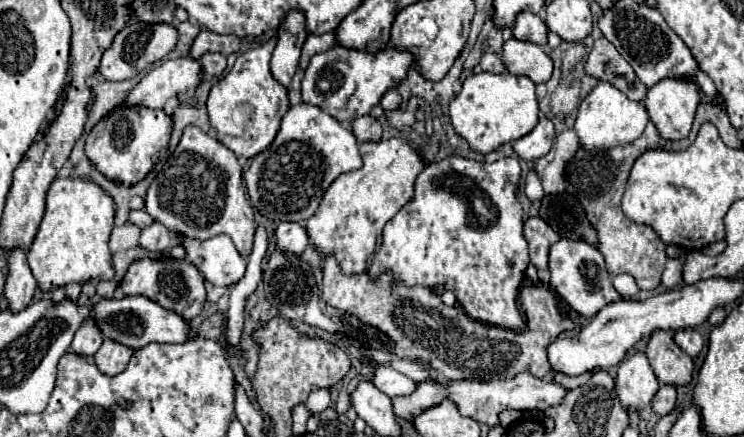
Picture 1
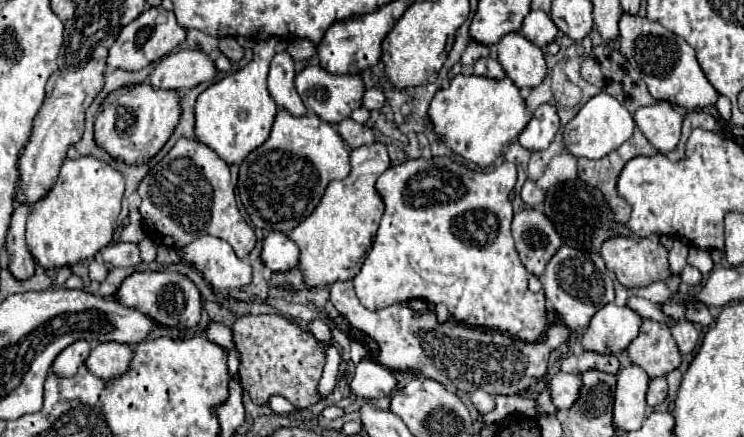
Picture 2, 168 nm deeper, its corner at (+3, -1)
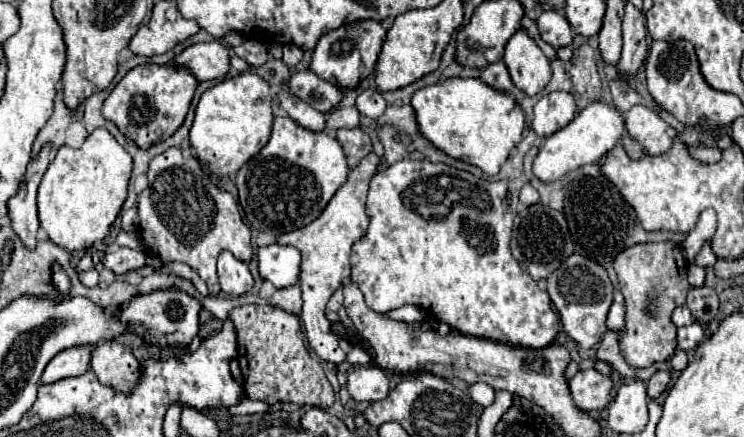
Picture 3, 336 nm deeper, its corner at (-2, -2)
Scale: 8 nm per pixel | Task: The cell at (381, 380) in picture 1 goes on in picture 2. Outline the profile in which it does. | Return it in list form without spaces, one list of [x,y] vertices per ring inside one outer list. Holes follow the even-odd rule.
[[[362,360],[356,366],[356,372],[350,384],[352,392],[366,400],[390,396],[396,386],[398,386],[398,380],[394,378],[394,372],[372,360]]]

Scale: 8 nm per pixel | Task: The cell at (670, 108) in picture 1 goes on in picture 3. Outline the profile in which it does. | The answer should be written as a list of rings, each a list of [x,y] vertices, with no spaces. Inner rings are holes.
[[[635,105],[625,113],[625,131],[643,147],[645,155],[661,155],[669,151],[677,137],[677,131],[645,105]]]

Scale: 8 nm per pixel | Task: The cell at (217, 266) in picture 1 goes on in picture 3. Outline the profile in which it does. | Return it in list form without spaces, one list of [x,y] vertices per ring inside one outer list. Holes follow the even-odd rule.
[[[223,251],[217,261],[217,275],[221,291],[227,295],[243,295],[249,293],[253,287],[253,277],[249,267],[235,259],[229,251]]]

